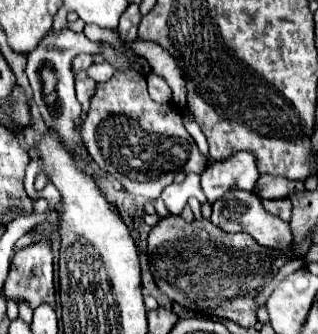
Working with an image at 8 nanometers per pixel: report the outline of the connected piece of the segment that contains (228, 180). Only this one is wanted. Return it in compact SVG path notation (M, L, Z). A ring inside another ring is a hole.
M237 152L225 162L213 162L201 174L201 190L209 202L219 200L233 184L251 192L259 178L257 162L251 152Z

